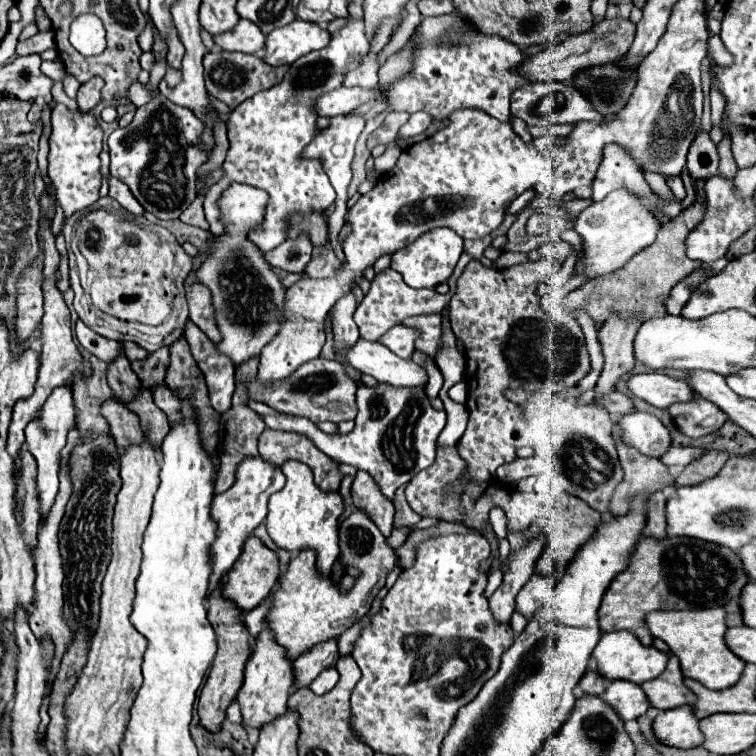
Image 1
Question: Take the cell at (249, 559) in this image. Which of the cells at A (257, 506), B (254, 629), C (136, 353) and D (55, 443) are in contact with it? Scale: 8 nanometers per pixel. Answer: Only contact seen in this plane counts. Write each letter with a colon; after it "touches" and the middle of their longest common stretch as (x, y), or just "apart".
A: touches (236, 558)
B: touches (261, 602)
C: apart
D: apart

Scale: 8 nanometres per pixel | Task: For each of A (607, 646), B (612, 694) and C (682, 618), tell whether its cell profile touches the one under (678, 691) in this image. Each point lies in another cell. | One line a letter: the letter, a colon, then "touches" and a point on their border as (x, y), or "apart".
A: touches (660, 674)
B: touches (644, 695)
C: touches (678, 663)

